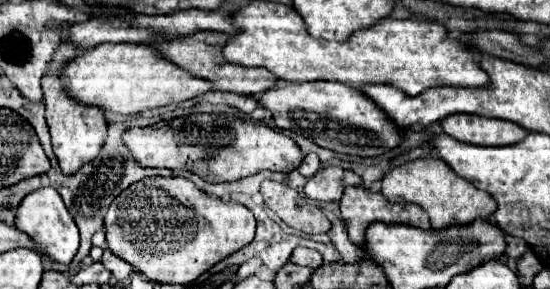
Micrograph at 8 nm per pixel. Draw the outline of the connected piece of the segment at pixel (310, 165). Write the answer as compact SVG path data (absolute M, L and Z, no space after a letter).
M307 153L303 163L301 163L301 167L299 167L299 173L305 175L305 177L313 177L319 171L319 167L321 167L321 163L319 163L317 155L315 153Z

